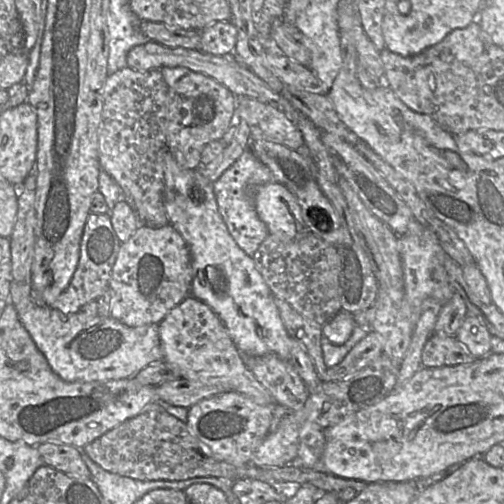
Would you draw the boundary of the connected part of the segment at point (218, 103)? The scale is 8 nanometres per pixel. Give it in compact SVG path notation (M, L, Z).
M189 72L169 87L169 124L166 127L166 147L178 165L196 170L201 165L205 145L221 140L231 126L238 98L222 84L198 72Z

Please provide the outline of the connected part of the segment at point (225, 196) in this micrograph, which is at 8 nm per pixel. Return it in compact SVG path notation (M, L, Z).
M246 150L213 183L219 213L234 241L250 257L254 256L259 246L269 236L267 226L257 214L253 199L253 189L271 182L275 182L275 179L270 169L253 152Z

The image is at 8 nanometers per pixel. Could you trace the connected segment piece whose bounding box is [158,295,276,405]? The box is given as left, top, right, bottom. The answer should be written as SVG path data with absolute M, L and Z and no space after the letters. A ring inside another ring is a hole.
M188 295L158 325L164 362L176 368L180 378L199 384L223 387L244 395L259 405L276 405L270 392L256 379L243 362L217 314L204 302Z

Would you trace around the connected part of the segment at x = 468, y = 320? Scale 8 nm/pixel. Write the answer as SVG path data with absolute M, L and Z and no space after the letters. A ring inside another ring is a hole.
M467 315L455 337L476 358L491 353L492 335L476 316Z

